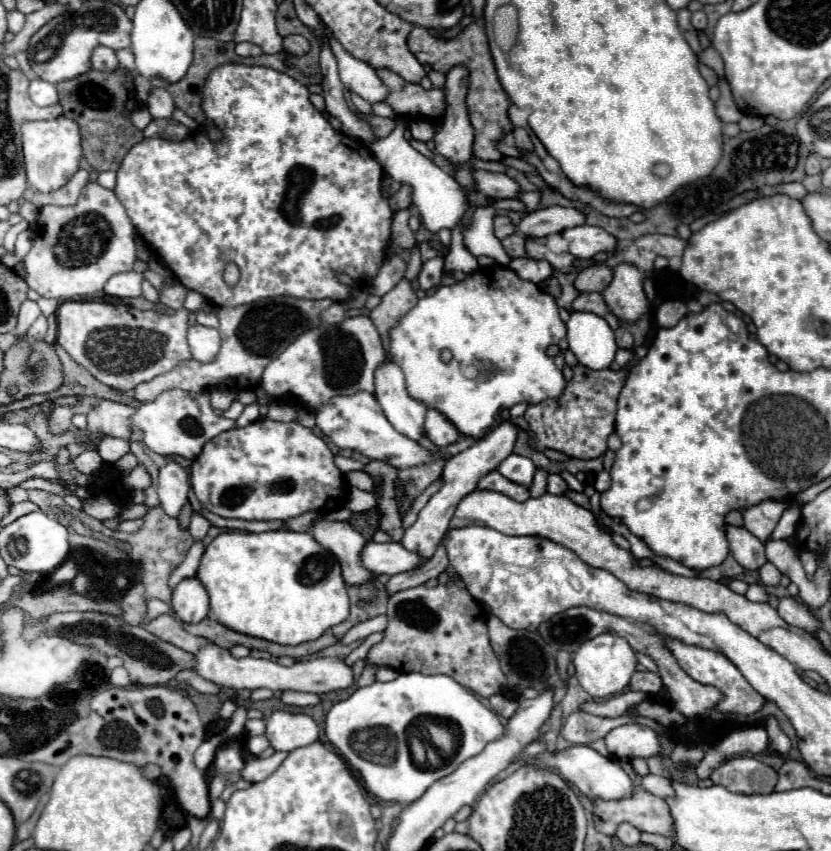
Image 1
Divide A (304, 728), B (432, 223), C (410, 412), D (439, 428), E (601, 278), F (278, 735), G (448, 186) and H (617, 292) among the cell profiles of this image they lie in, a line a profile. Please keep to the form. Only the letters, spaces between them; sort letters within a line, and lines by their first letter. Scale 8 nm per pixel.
A F
B G
C
D
E
H

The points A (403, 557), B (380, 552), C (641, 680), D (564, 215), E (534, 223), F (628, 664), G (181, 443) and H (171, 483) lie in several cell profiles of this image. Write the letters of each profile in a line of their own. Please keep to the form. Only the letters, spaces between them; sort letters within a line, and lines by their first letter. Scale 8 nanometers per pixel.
A B
C
D E
F
G
H

